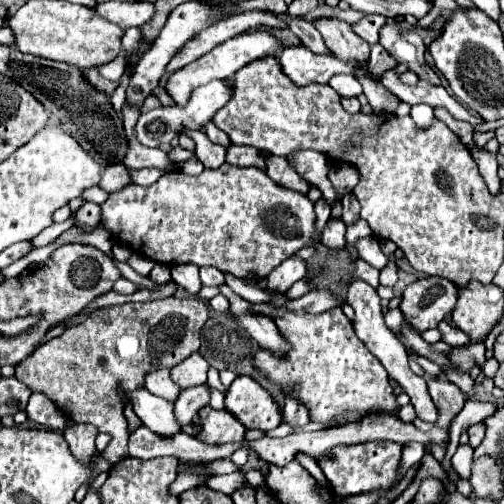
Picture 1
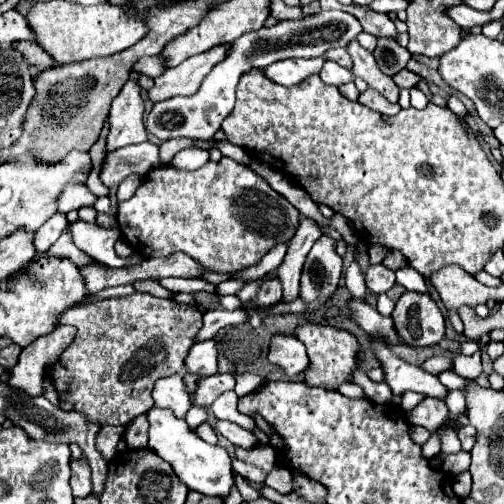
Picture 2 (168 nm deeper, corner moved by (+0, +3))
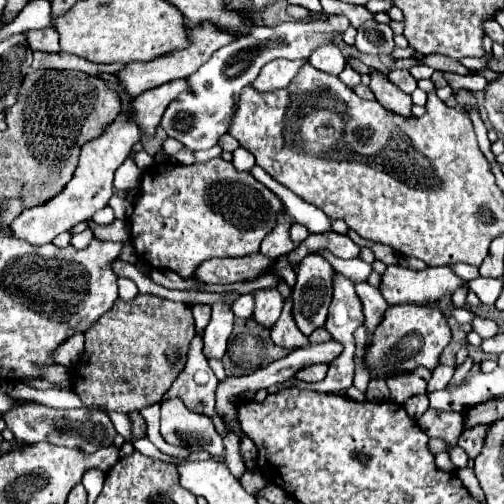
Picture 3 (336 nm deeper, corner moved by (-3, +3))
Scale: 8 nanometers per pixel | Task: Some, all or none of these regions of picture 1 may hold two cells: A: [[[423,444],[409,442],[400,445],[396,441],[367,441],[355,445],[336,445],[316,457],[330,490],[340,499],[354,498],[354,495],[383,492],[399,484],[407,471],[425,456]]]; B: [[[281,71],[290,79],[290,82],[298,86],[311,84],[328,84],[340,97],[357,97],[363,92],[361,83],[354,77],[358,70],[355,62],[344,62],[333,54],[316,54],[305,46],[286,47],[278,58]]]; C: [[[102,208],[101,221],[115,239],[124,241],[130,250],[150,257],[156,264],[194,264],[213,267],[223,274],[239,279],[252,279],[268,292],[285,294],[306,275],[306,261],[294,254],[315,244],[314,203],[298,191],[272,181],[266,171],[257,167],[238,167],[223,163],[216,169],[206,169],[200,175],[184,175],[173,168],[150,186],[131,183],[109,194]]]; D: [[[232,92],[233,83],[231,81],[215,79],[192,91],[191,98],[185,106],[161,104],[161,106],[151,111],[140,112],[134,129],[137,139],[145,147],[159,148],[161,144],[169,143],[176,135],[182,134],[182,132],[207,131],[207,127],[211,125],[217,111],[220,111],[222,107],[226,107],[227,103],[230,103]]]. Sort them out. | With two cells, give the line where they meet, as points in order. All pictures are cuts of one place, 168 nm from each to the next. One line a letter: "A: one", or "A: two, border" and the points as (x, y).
A: two, border (404, 445), (401, 450), (401, 462), (394, 485)
B: two, border (353, 75), (340, 72), (335, 74), (328, 83)
C: two, border (294, 255), (285, 258), (262, 283)
D: one

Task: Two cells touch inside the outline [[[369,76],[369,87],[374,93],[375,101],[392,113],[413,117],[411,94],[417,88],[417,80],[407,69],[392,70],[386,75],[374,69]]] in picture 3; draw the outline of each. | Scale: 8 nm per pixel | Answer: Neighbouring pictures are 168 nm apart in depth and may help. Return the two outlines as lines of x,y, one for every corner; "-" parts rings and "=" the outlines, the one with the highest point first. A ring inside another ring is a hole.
372,70
369,75
371,82
370,90
374,93
375,101
386,110
404,117
413,117
412,114
412,97
400,88
392,84
386,75
381,74
378,70
=
407,69
389,71
386,77
388,80
392,81
392,84
400,88
402,92
406,92
406,94
411,95
417,88
417,80
410,75

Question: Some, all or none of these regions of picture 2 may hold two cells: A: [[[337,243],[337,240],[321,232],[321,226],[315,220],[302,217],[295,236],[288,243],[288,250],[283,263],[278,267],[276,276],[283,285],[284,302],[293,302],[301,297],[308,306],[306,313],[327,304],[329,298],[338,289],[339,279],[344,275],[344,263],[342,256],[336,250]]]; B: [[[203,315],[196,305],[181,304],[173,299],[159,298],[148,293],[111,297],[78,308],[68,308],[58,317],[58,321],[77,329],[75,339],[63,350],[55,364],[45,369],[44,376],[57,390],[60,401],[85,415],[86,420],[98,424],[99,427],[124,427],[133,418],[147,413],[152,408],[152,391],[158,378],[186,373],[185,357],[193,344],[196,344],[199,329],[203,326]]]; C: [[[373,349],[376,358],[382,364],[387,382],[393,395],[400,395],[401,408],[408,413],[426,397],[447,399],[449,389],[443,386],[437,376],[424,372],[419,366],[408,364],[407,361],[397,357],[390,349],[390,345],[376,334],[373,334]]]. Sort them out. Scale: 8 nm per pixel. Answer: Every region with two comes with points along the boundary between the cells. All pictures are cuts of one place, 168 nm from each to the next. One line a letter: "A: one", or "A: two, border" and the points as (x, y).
A: two, border (322, 233), (310, 247), (302, 265), (299, 279), (299, 296)
B: one
C: two, border (401, 396), (408, 390), (421, 392), (426, 396)

